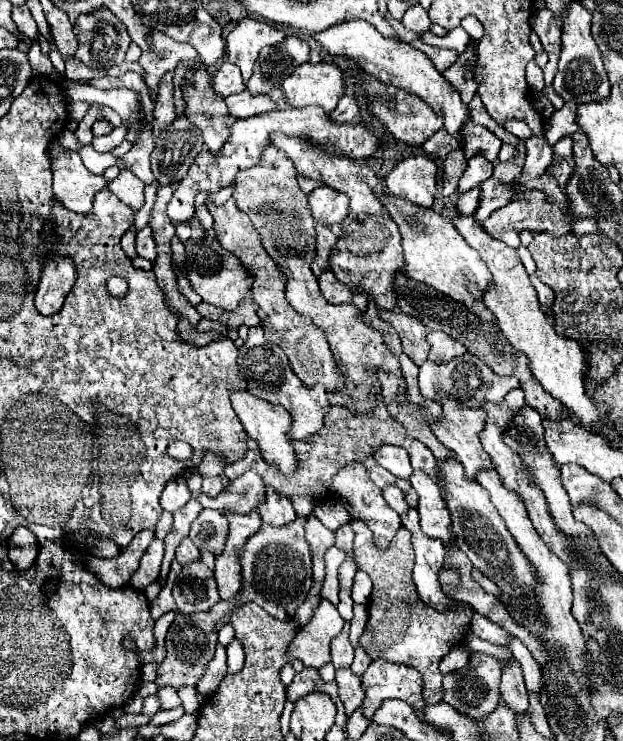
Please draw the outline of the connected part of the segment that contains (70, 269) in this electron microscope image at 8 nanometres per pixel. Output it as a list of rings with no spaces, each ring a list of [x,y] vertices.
[[[57,257],[55,261],[47,261],[43,265],[41,283],[35,295],[35,309],[45,317],[59,313],[75,279],[77,273],[71,259]]]

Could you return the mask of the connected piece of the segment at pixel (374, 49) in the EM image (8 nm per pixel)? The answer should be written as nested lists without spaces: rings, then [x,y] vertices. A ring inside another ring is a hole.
[[[367,21],[337,23],[335,27],[329,27],[327,31],[313,33],[313,37],[329,55],[347,57],[347,59],[355,61],[367,73],[375,75],[379,81],[395,83],[397,87],[405,87],[405,89],[413,91],[415,95],[419,95],[425,103],[435,107],[439,111],[439,115],[443,115],[443,121],[445,121],[443,127],[461,141],[459,129],[461,129],[463,121],[469,119],[467,105],[461,103],[461,99],[453,91],[453,87],[443,79],[443,75],[431,63],[431,59],[425,57],[421,51],[413,49],[407,43],[395,43],[395,39],[383,39],[383,35],[379,35],[379,31],[375,31],[375,27],[371,27],[371,23],[367,23]]]

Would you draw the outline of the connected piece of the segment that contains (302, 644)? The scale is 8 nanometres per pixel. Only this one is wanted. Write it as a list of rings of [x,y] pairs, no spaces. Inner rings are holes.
[[[321,599],[313,619],[299,629],[295,635],[287,655],[291,661],[299,659],[303,661],[305,667],[315,667],[321,669],[331,661],[329,655],[329,645],[335,635],[343,629],[345,621],[337,613],[337,607],[329,603],[327,599]]]

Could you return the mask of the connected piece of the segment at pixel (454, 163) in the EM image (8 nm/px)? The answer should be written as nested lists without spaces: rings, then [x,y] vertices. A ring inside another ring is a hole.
[[[461,149],[451,151],[443,161],[443,195],[453,195],[461,173],[467,167],[467,159]]]

